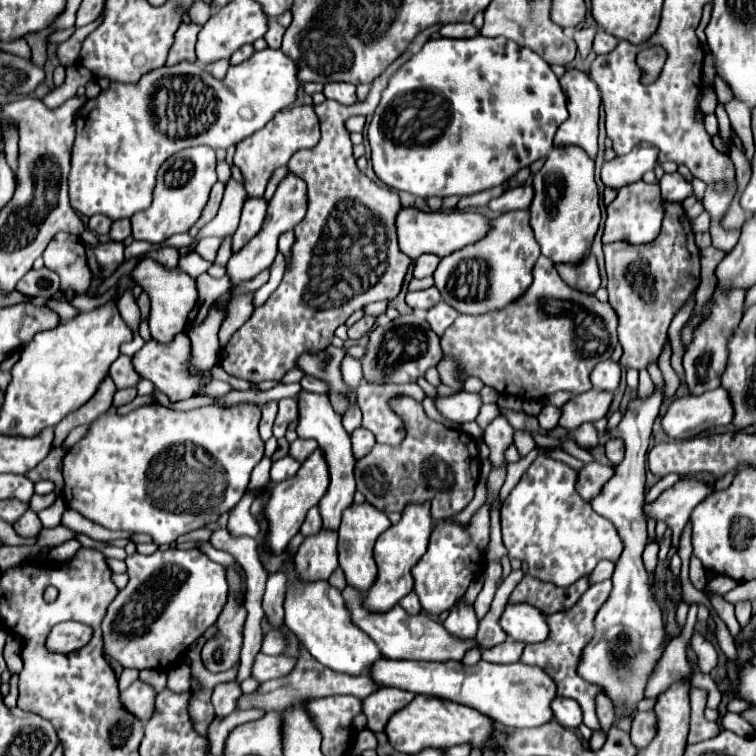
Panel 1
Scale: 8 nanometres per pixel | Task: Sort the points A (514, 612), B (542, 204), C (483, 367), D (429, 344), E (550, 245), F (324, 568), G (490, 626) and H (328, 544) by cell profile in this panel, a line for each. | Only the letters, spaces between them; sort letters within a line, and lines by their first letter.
A
B E
C
D
F H
G

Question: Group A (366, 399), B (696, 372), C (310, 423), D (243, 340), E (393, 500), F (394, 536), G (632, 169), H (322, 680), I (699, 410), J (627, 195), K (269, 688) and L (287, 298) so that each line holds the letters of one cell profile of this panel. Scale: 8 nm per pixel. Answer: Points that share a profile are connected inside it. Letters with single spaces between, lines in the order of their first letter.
A
B
C
D L
E
F
G
H K
I
J

